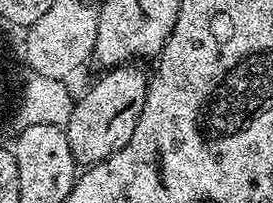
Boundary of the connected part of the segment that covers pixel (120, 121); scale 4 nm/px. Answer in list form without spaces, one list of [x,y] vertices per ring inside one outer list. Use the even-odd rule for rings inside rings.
[[[131,64],[117,65],[109,68],[84,94],[79,94],[73,104],[72,114],[64,129],[70,145],[73,159],[77,166],[87,167],[105,161],[114,155],[126,143],[130,143],[130,135],[134,135],[134,127],[138,127],[138,115],[142,115],[142,103],[146,103],[149,74],[139,73]]]

